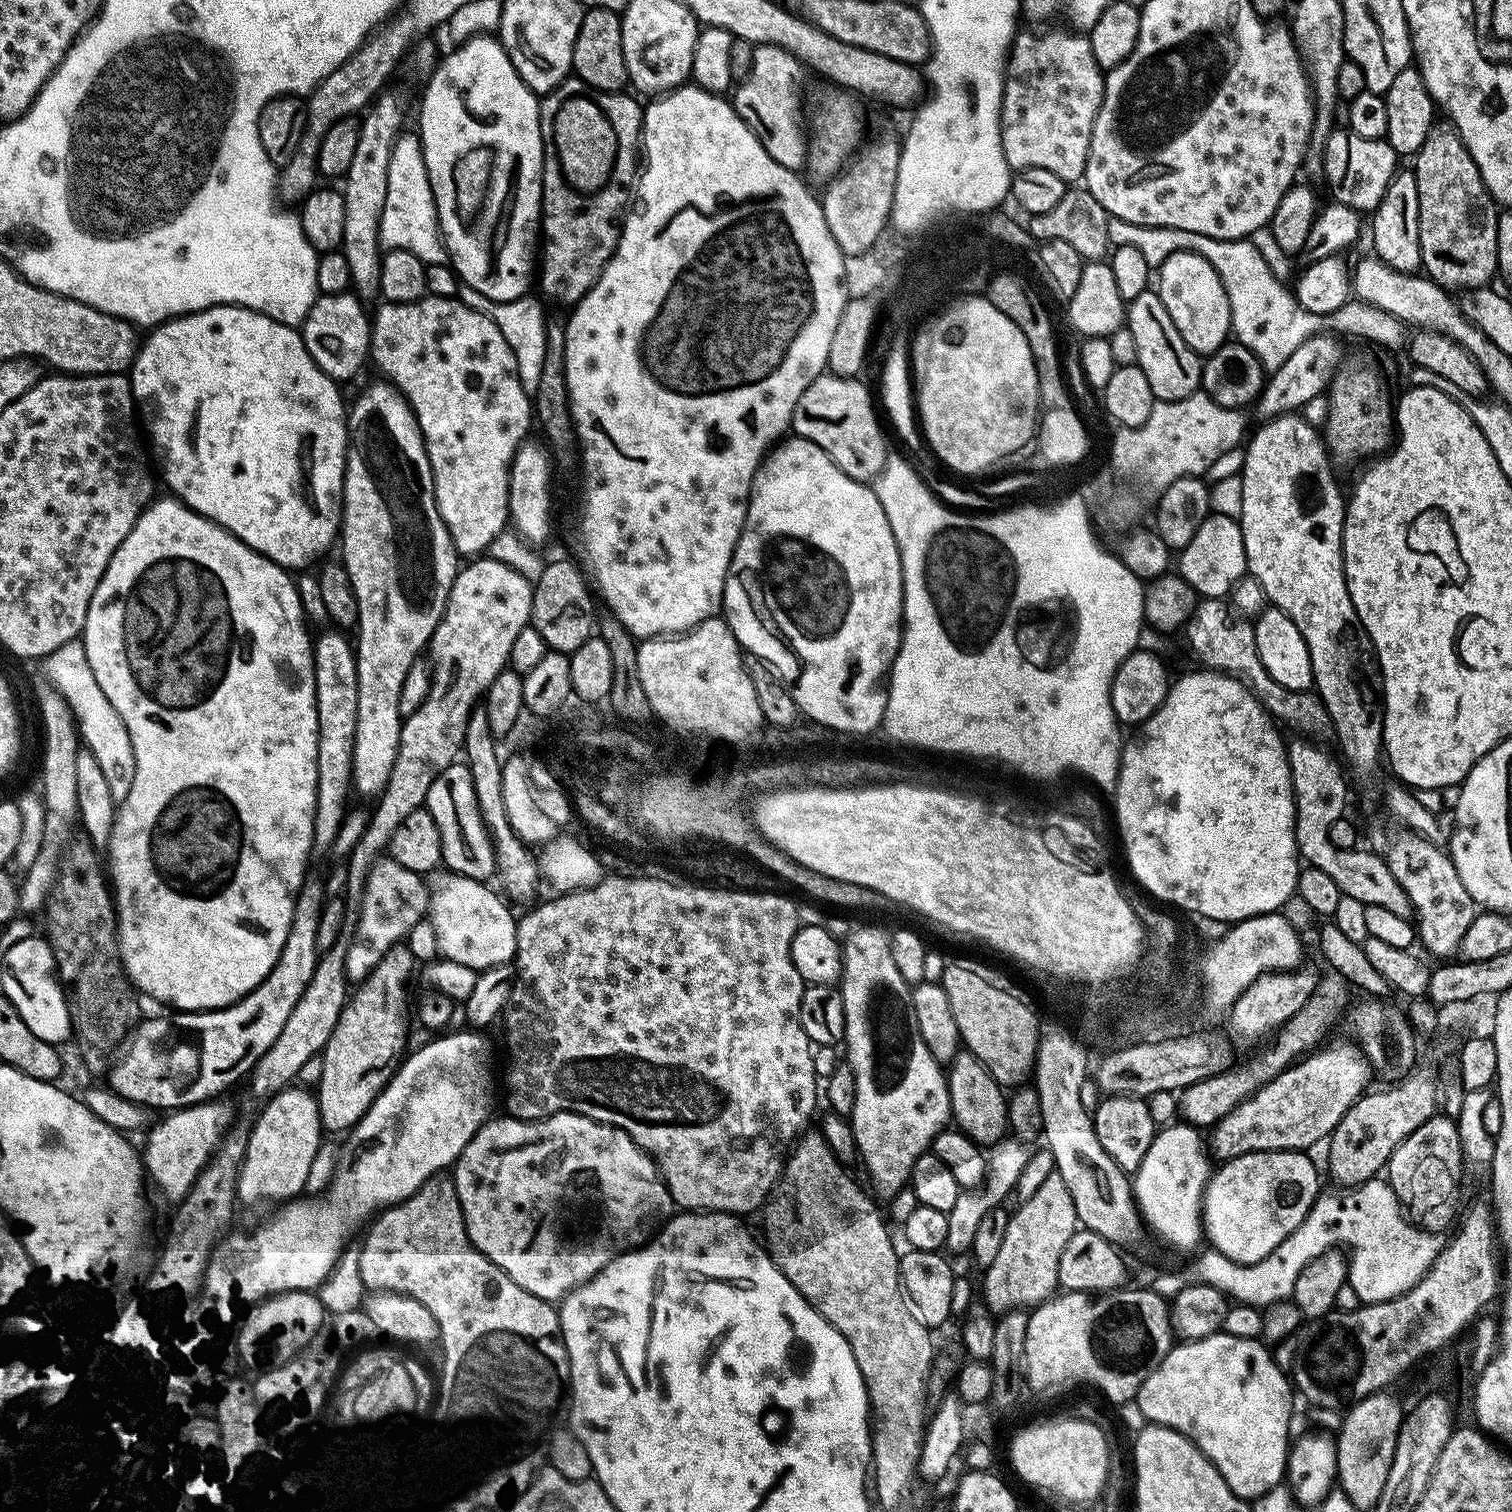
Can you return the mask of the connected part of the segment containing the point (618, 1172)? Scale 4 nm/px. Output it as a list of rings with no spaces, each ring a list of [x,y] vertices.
[[[558,1112],[555,1116],[547,1116],[545,1120],[503,1119],[489,1119],[487,1124],[477,1130],[474,1138],[470,1138],[454,1165],[454,1179],[460,1209],[464,1211],[464,1226],[472,1240],[472,1247],[478,1249],[487,1260],[497,1264],[514,1282],[518,1282],[522,1290],[549,1302],[563,1301],[573,1288],[581,1288],[583,1284],[595,1279],[611,1260],[625,1252],[644,1247],[673,1215],[672,1193],[668,1191],[656,1160],[639,1148],[621,1128],[599,1124],[598,1121],[579,1116],[576,1112]]]

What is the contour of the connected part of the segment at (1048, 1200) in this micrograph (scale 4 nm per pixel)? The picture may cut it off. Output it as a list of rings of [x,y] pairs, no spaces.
[[[1052,1171],[1049,1177],[1031,1195],[1030,1200],[1019,1205],[1017,1212],[1013,1211],[1008,1218],[1006,1238],[998,1250],[998,1258],[990,1262],[988,1268],[983,1269],[984,1302],[993,1313],[1003,1314],[1013,1308],[1039,1306],[1057,1291],[1058,1262],[1062,1258],[1062,1250],[1066,1250],[1066,1242],[1078,1231],[1078,1221],[1074,1210],[1074,1198],[1070,1198],[1070,1190],[1066,1190],[1066,1182],[1062,1182],[1062,1174]]]

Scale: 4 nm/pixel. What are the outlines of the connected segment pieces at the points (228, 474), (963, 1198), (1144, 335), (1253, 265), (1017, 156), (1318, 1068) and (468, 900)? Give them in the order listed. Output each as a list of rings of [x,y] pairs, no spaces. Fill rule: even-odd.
[[[218,304],[211,308],[206,308],[202,312],[190,312],[183,316],[178,316],[170,320],[165,320],[163,324],[153,327],[152,332],[148,336],[148,341],[139,345],[136,358],[132,362],[130,369],[130,383],[132,386],[132,399],[135,407],[138,409],[139,415],[148,423],[148,432],[152,435],[152,440],[158,447],[164,451],[164,480],[168,483],[168,488],[173,497],[179,500],[180,503],[188,505],[193,512],[196,512],[200,516],[206,517],[207,520],[213,520],[220,527],[225,528],[232,535],[236,536],[245,544],[250,546],[256,552],[260,552],[266,558],[270,558],[274,563],[279,564],[281,568],[287,568],[289,570],[304,570],[309,567],[308,563],[311,562],[315,556],[323,557],[331,544],[337,539],[340,531],[340,525],[342,523],[342,501],[344,499],[344,462],[346,459],[346,449],[349,447],[350,441],[348,441],[348,435],[350,435],[350,429],[346,423],[346,404],[344,406],[344,400],[340,397],[337,381],[332,377],[327,376],[324,371],[318,367],[314,362],[314,358],[306,350],[304,345],[303,335],[293,325],[283,324],[278,322],[274,318],[270,318],[266,314],[261,312],[255,312],[252,308],[242,308],[239,304]]]
[[[1016,1136],[1005,1137],[989,1149],[984,1178],[976,1186],[962,1190],[957,1202],[948,1212],[945,1249],[951,1255],[967,1253],[971,1249],[979,1219],[988,1210],[999,1207],[1004,1202],[1003,1199],[1015,1191],[1031,1153],[1031,1145]]]
[[[1149,290],[1131,300],[1126,308],[1126,326],[1137,346],[1136,364],[1146,374],[1146,382],[1150,382],[1150,390],[1157,401],[1186,399],[1201,387],[1201,357],[1184,341],[1182,334],[1178,334],[1178,326],[1174,326],[1170,314],[1166,314],[1166,306],[1162,306],[1159,291]]]
[[[1109,217],[1107,224],[1108,241],[1113,247],[1132,245],[1142,252],[1149,269],[1159,269],[1166,257],[1178,251],[1197,252],[1214,266],[1223,289],[1226,290],[1231,308],[1231,331],[1237,343],[1246,346],[1259,358],[1265,371],[1279,369],[1290,354],[1311,335],[1330,333],[1344,336],[1348,328],[1340,324],[1342,307],[1328,315],[1314,314],[1305,310],[1296,300],[1291,289],[1273,274],[1265,258],[1253,241],[1212,239],[1209,235],[1195,234],[1194,231],[1173,228],[1138,227],[1122,219]]]
[[[1017,31],[1004,65],[1004,97],[1000,100],[1000,137],[1006,162],[1012,170],[1041,168],[1065,182],[1084,179],[1096,115],[1104,101],[1105,73],[1094,58],[1091,39],[1083,31]]]
[[[1359,1043],[1328,1047],[1303,1057],[1223,1116],[1211,1129],[1211,1155],[1223,1162],[1251,1152],[1308,1150],[1319,1140],[1327,1141],[1346,1110],[1365,1095],[1370,1073],[1368,1058]]]
[[[455,874],[430,896],[430,920],[432,916],[432,932],[436,935],[436,944],[440,947],[439,955],[446,960],[453,960],[462,966],[470,966],[477,970],[492,968],[495,964],[507,964],[516,954],[517,917],[491,892],[487,883],[471,880]]]

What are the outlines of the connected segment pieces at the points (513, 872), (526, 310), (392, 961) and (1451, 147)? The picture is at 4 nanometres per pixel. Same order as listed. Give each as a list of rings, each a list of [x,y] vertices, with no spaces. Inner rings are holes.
[[[476,706],[468,716],[466,734],[464,735],[463,753],[466,763],[471,770],[472,785],[475,788],[475,797],[478,798],[478,806],[483,814],[484,823],[494,839],[496,846],[496,869],[498,876],[508,883],[512,892],[528,892],[538,874],[538,860],[532,857],[533,849],[518,839],[510,822],[506,818],[504,800],[502,800],[501,774],[502,762],[496,754],[495,737],[489,728],[489,716],[482,706]]]
[[[464,286],[459,289],[458,299],[463,304],[478,310],[478,314],[486,314],[498,330],[502,330],[502,338],[510,342],[510,350],[514,350],[514,358],[518,362],[518,378],[522,382],[522,390],[526,390],[529,398],[535,397],[538,384],[542,382],[542,364],[546,358],[546,319],[540,309],[541,301],[535,300],[532,294],[525,294],[516,300],[491,300],[486,294],[478,294],[478,290]]]
[[[405,946],[391,948],[382,962],[351,993],[345,1003],[340,1020],[330,1034],[323,1050],[324,1065],[322,1078],[318,1085],[318,1107],[320,1110],[320,1127],[325,1133],[344,1132],[355,1129],[356,1123],[370,1110],[378,1094],[388,1085],[393,1072],[401,1063],[404,1052],[404,986],[412,972],[412,952]]]
[[[1433,123],[1426,142],[1422,142],[1414,156],[1420,211],[1420,262],[1423,271],[1437,284],[1454,284],[1458,290],[1467,290],[1487,285],[1491,281],[1488,279],[1497,275],[1498,208],[1462,138],[1451,123],[1443,123]]]

